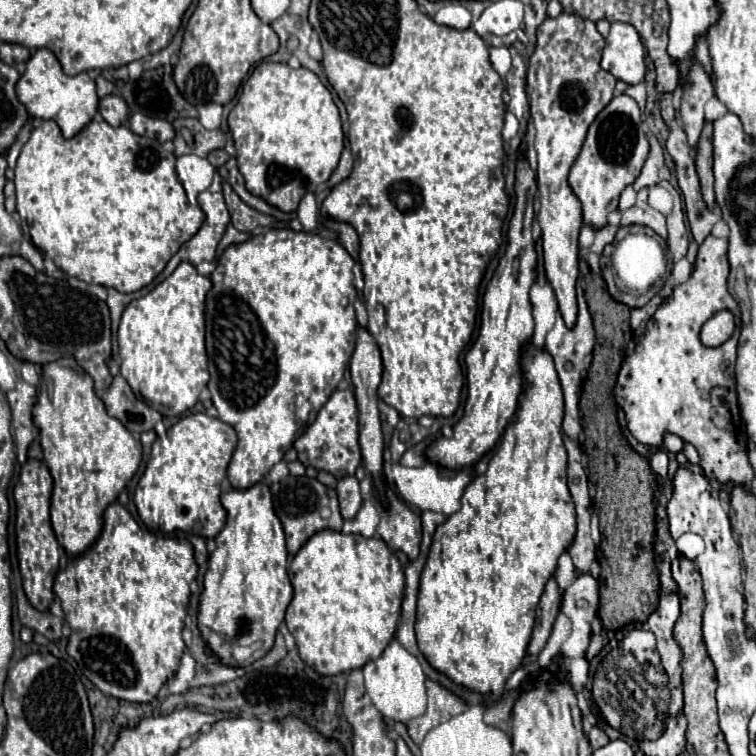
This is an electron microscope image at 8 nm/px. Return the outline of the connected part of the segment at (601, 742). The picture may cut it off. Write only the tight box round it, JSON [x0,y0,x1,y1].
[588,726,610,750]

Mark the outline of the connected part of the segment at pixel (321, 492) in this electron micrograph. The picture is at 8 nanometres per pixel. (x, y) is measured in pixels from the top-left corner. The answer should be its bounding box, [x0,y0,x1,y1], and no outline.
[270,476,344,554]

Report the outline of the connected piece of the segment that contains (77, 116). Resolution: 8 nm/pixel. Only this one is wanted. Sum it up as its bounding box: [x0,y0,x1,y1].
[18,48,100,138]

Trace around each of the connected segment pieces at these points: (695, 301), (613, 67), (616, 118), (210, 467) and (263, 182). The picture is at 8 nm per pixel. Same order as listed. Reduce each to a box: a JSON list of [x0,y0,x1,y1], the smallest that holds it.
[[614,236,754,484],[602,22,646,84],[570,94,648,228],[134,412,236,538],[228,62,344,212]]

